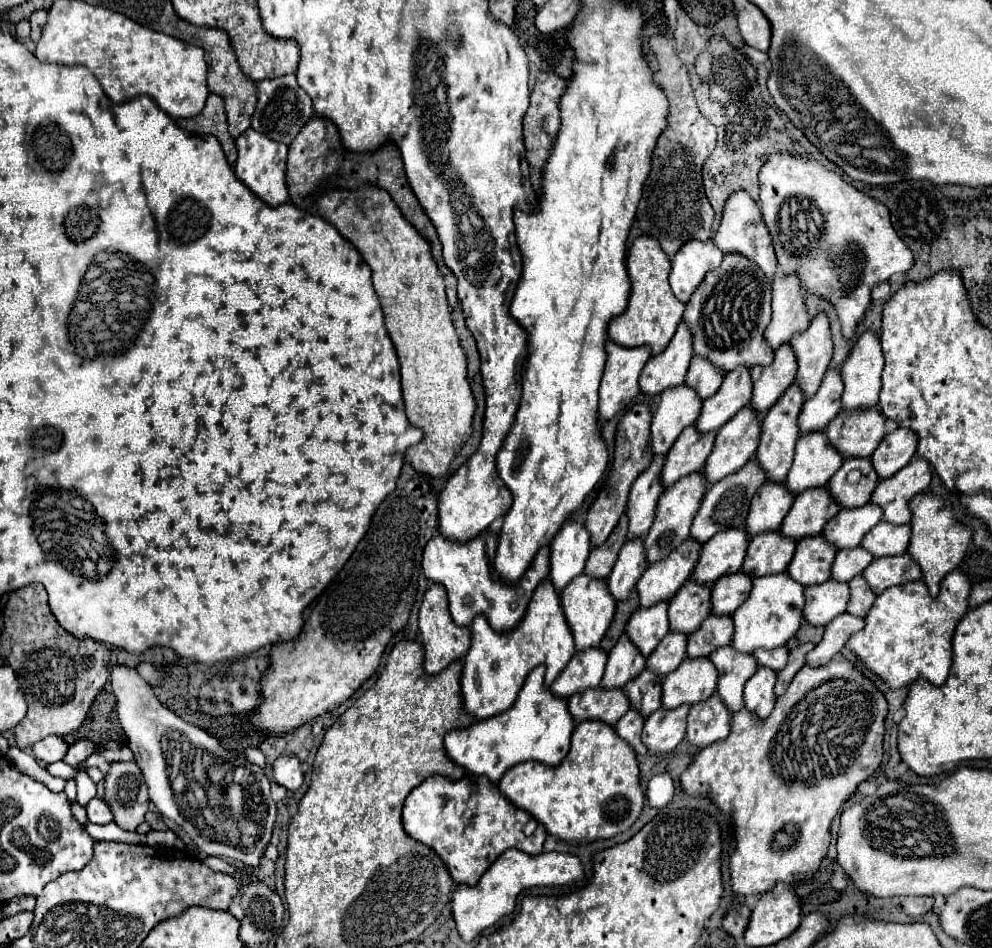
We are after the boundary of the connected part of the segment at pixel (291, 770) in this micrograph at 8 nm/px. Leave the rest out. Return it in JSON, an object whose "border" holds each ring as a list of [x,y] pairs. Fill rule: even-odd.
{"border":[[[285,753],[273,763],[273,775],[275,775],[275,781],[279,785],[287,787],[289,791],[299,789],[305,779],[305,773],[301,769],[301,761],[293,753]]]}

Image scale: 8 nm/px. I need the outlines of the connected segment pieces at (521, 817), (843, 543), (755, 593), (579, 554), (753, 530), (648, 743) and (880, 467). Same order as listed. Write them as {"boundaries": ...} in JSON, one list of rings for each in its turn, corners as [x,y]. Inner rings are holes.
{"boundaries":[[[[427,777],[409,793],[403,807],[405,831],[439,853],[455,883],[467,885],[475,885],[489,865],[511,847],[531,855],[543,851],[547,829],[539,825],[533,837],[525,837],[523,825],[527,821],[529,813],[507,801],[499,787],[487,777],[463,777],[459,781],[451,781],[449,777]]],[[[867,503],[863,507],[841,509],[823,529],[827,541],[835,543],[839,549],[851,549],[861,545],[863,537],[883,519],[879,505]]],[[[787,571],[755,577],[749,597],[733,613],[735,619],[735,637],[731,641],[733,647],[741,653],[753,653],[759,647],[773,649],[787,643],[787,639],[791,639],[797,633],[803,621],[803,605],[805,605],[803,585],[791,579]]],[[[567,519],[561,531],[551,541],[551,581],[557,591],[563,591],[565,585],[583,573],[585,561],[591,553],[589,531],[583,523]]],[[[765,481],[751,501],[749,517],[745,523],[745,529],[749,531],[749,535],[779,529],[793,501],[795,501],[795,495],[785,487],[785,483]]],[[[679,705],[677,709],[659,707],[655,713],[651,713],[643,729],[645,747],[659,753],[673,751],[685,737],[689,709],[689,705]]],[[[897,427],[895,431],[883,437],[879,447],[871,455],[873,467],[877,469],[879,477],[883,479],[893,477],[913,459],[915,449],[917,449],[917,433],[913,429]]]]}

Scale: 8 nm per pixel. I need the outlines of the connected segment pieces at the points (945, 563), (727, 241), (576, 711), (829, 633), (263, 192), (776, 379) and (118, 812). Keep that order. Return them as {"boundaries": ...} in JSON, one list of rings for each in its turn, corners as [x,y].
{"boundaries":[[[[919,493],[913,497],[911,501],[911,511],[913,511],[913,519],[911,519],[911,527],[913,527],[913,535],[911,535],[911,543],[909,543],[909,555],[913,559],[917,559],[917,563],[923,569],[923,579],[927,581],[929,593],[931,597],[939,595],[939,585],[941,579],[951,573],[961,559],[967,553],[967,547],[973,539],[973,529],[959,523],[953,515],[953,511],[945,505],[943,497],[933,495],[933,493]]],[[[743,189],[735,191],[729,195],[729,199],[725,201],[723,207],[723,217],[721,217],[721,225],[717,229],[717,233],[713,235],[713,241],[719,249],[723,249],[723,253],[741,253],[745,257],[753,257],[753,261],[757,261],[757,265],[765,271],[765,275],[769,279],[773,279],[775,271],[777,271],[777,257],[771,245],[771,237],[769,237],[769,229],[763,221],[763,213],[759,203]]],[[[621,687],[617,689],[585,689],[569,697],[569,711],[575,721],[599,719],[609,725],[615,725],[629,711],[629,697]]],[[[841,613],[837,615],[827,627],[825,627],[825,635],[821,639],[821,643],[807,653],[807,663],[813,667],[821,667],[827,665],[847,643],[847,639],[857,633],[861,627],[865,625],[863,617],[851,615],[851,613]]],[[[247,129],[241,137],[237,137],[237,163],[235,163],[235,175],[257,195],[261,197],[267,205],[279,207],[289,201],[287,193],[287,181],[285,181],[285,161],[287,161],[287,145],[281,145],[267,135],[257,133],[255,129]]],[[[783,343],[775,351],[771,365],[757,365],[751,369],[753,379],[753,397],[751,405],[759,413],[767,413],[773,403],[785,393],[785,389],[795,381],[797,375],[797,357],[789,343]]],[[[111,763],[105,779],[105,801],[113,811],[113,821],[123,831],[135,831],[145,821],[147,785],[135,763]]]]}

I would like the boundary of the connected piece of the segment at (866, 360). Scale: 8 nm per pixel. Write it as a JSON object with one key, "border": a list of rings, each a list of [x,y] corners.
{"border":[[[865,331],[851,347],[841,365],[845,381],[843,409],[865,409],[879,401],[883,371],[883,351],[879,335]]]}

